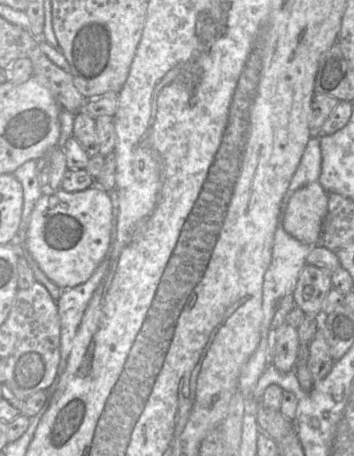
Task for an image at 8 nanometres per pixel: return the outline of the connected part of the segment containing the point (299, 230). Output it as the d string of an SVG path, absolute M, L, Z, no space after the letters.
M318 181L297 189L289 199L284 230L309 246L320 245L323 222L328 210L328 193Z

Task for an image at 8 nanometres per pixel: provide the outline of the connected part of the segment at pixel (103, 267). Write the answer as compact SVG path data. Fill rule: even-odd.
M110 240L107 254L92 276L83 284L71 289L64 289L57 301L61 324L61 359L58 367L60 376L66 369L68 359L71 358L70 353L73 347L74 338L77 334L85 311L94 292L109 269L112 253L113 245Z

